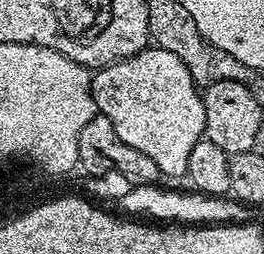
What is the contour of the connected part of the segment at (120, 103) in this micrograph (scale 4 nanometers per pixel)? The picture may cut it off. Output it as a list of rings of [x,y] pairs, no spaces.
[[[147,48],[111,66],[93,71],[90,91],[97,113],[112,120],[124,144],[140,148],[167,179],[182,178],[188,155],[205,135],[204,104],[199,83],[189,75],[184,60],[157,48]]]

